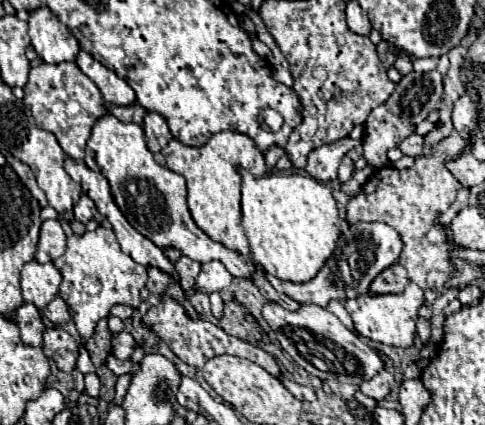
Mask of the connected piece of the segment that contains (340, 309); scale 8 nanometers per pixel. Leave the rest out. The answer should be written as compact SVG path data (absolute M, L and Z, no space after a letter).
M332 301L330 305L328 305L328 311L330 313L334 313L350 331L354 331L354 323L352 323L352 317L350 317L350 313L344 309L344 305L340 303L340 301Z

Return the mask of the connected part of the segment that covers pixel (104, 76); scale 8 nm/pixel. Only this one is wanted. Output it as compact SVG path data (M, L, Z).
M80 51L76 65L82 69L82 73L86 73L96 83L96 87L100 89L106 103L120 105L120 107L128 107L128 105L136 103L136 93L126 83L126 79L118 77L112 69L108 69L102 63L98 63L96 59L92 59L90 53Z

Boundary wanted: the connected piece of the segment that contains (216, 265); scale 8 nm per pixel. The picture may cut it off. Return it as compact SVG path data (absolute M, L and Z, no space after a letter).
M210 261L202 265L200 275L196 277L196 283L192 289L188 289L184 295L186 299L190 299L194 295L194 291L202 291L206 295L214 293L214 291L222 291L230 285L232 275L224 269L224 265L220 265L220 261Z

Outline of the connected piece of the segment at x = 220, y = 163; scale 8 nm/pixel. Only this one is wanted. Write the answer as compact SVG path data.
M234 131L216 133L206 145L202 147L188 147L180 141L172 139L164 149L162 155L166 157L166 167L174 173L180 173L186 179L188 187L188 209L194 223L212 239L222 243L224 247L248 257L250 245L240 225L240 173L238 167L250 171L254 177L264 177L266 165L264 155L256 149L256 143Z

